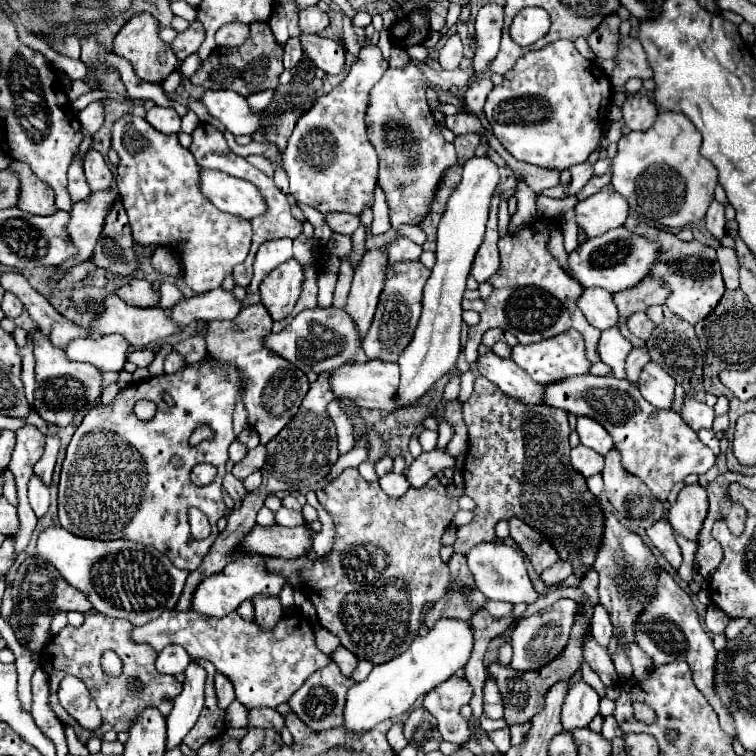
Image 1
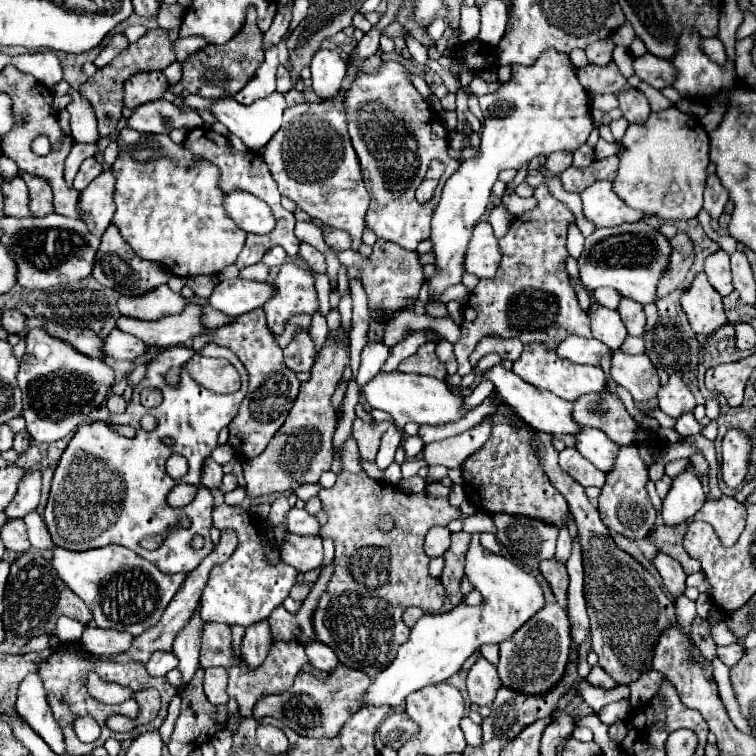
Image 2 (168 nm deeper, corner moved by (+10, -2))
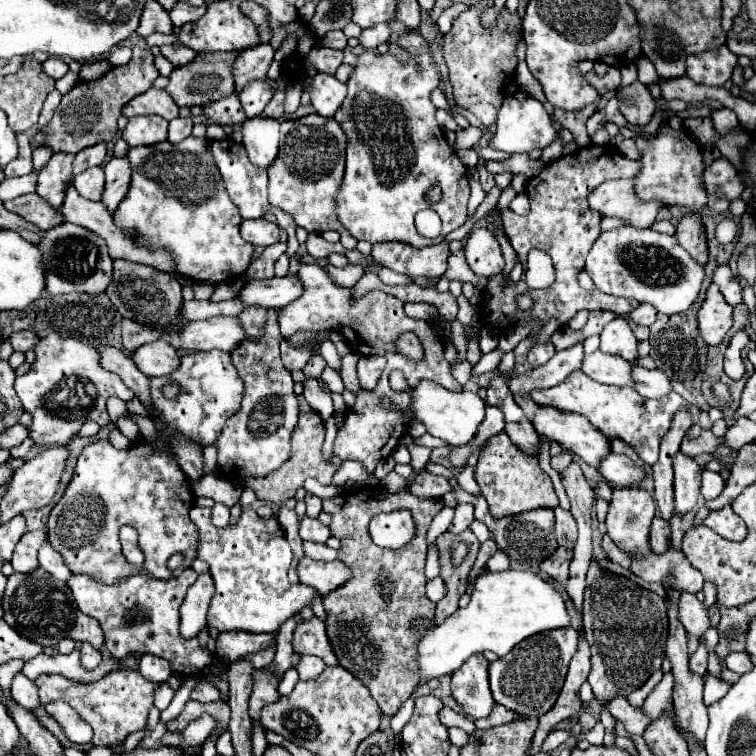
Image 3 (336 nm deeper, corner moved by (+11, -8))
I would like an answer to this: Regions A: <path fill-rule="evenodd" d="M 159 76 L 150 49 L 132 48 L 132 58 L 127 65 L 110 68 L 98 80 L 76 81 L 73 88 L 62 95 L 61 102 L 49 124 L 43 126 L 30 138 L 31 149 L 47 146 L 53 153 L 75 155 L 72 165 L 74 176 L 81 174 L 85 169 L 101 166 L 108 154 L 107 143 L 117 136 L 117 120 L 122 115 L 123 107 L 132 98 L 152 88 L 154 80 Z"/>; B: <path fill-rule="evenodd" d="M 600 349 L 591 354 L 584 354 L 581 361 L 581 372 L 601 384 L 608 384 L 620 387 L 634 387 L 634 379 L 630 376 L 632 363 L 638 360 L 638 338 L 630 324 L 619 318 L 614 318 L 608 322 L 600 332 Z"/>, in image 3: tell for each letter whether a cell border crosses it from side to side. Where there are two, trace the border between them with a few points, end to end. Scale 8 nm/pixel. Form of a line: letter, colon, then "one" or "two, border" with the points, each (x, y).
A: two, border (107, 142), (98, 141), (88, 145), (76, 155)
B: two, border (599, 349), (609, 354), (619, 355), (631, 363)

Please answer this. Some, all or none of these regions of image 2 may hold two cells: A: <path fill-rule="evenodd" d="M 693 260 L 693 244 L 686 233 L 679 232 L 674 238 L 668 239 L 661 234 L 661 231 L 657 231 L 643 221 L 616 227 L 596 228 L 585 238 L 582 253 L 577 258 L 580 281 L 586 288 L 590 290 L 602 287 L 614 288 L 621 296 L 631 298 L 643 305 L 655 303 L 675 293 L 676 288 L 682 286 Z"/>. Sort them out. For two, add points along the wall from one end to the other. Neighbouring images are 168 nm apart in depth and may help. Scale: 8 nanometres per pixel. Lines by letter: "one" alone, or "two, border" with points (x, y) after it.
A: two, border (669, 239), (670, 250), (667, 265), (658, 276), (654, 292), (655, 300)

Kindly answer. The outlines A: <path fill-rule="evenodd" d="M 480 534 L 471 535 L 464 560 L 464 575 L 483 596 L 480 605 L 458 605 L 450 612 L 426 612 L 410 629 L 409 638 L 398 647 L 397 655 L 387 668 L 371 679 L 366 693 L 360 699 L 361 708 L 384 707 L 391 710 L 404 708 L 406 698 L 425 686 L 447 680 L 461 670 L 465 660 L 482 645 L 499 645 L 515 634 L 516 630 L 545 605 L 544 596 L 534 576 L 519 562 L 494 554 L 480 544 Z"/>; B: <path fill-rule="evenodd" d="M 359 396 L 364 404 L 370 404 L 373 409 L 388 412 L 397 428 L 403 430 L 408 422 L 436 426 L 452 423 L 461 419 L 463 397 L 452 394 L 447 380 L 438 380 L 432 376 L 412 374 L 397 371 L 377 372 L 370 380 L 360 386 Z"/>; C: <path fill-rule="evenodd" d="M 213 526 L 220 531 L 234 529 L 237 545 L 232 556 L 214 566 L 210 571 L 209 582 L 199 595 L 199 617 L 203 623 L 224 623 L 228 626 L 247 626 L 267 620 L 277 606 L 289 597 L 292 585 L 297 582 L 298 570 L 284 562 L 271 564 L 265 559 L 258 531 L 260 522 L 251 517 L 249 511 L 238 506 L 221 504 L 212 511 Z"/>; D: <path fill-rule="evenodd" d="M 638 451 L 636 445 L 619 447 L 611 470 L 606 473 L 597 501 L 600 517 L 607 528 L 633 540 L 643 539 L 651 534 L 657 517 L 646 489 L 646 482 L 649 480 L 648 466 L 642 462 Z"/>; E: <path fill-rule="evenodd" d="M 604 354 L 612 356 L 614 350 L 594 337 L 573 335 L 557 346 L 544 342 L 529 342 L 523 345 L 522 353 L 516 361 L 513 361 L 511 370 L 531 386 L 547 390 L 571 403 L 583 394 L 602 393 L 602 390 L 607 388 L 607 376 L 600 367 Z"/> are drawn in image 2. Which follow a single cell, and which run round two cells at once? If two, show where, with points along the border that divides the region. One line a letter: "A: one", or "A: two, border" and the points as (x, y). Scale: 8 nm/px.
A: one
B: one
C: one
D: one
E: two, border (556, 346), (556, 352), (561, 357), (599, 367)

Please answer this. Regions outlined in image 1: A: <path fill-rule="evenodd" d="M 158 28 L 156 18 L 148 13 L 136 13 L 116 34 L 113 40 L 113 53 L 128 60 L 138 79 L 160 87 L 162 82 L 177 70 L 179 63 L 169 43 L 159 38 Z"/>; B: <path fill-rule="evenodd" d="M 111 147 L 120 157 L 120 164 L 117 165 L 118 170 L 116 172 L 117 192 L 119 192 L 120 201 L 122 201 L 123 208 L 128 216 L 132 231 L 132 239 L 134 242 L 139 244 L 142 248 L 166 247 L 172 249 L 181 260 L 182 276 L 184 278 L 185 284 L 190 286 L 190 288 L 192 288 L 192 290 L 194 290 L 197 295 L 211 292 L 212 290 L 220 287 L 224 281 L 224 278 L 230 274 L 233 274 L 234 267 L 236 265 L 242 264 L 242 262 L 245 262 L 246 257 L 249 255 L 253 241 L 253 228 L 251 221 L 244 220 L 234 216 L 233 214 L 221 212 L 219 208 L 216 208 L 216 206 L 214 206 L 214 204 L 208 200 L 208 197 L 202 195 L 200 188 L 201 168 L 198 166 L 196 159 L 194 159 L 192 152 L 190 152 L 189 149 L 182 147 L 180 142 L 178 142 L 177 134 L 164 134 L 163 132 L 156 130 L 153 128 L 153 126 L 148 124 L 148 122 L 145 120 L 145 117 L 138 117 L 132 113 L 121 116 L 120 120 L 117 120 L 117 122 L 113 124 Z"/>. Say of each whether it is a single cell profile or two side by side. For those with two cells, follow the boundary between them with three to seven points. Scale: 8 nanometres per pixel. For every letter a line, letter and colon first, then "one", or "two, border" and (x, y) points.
A: one
B: one

